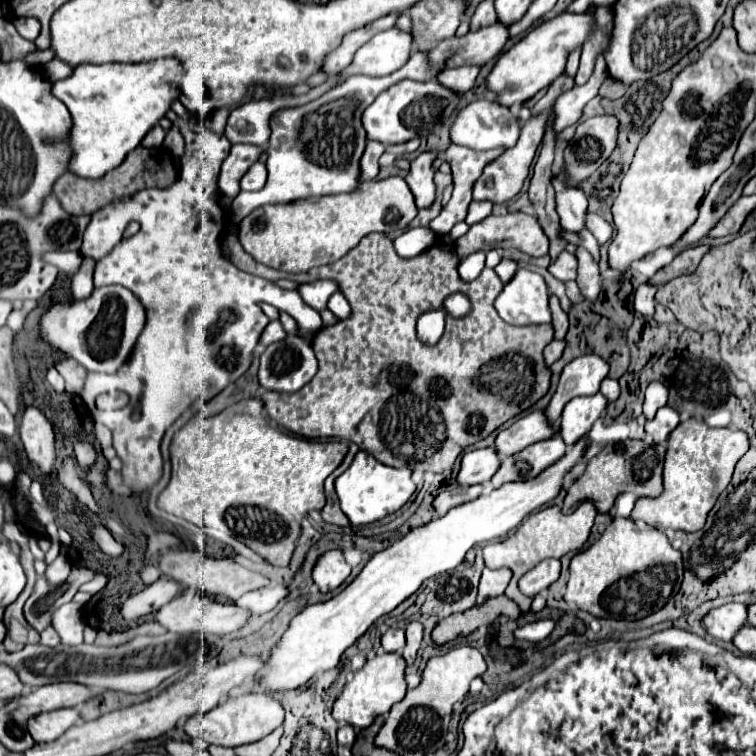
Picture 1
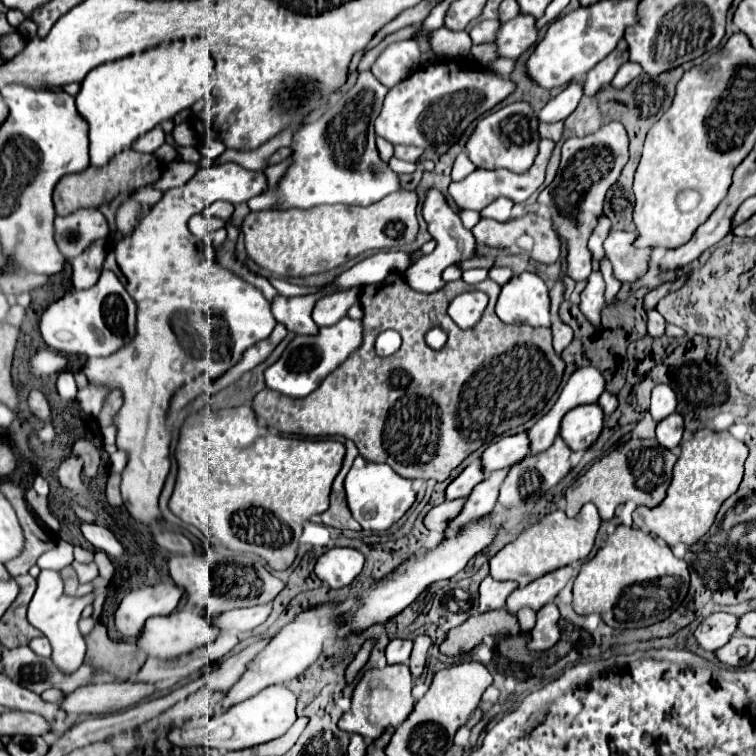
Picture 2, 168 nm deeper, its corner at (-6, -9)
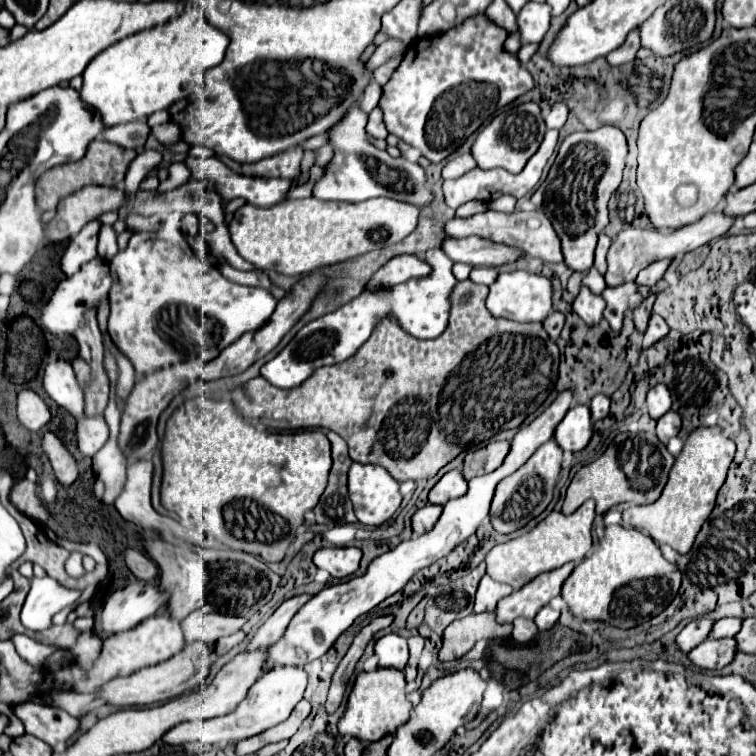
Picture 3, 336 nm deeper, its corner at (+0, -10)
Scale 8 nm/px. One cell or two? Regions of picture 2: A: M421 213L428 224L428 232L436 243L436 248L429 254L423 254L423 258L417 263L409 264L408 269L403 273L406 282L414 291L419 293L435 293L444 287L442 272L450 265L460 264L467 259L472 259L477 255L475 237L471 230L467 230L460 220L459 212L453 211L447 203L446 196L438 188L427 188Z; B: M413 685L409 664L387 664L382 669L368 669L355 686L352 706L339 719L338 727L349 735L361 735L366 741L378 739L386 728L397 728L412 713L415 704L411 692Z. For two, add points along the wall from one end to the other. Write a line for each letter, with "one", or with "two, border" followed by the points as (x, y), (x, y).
A: one
B: one

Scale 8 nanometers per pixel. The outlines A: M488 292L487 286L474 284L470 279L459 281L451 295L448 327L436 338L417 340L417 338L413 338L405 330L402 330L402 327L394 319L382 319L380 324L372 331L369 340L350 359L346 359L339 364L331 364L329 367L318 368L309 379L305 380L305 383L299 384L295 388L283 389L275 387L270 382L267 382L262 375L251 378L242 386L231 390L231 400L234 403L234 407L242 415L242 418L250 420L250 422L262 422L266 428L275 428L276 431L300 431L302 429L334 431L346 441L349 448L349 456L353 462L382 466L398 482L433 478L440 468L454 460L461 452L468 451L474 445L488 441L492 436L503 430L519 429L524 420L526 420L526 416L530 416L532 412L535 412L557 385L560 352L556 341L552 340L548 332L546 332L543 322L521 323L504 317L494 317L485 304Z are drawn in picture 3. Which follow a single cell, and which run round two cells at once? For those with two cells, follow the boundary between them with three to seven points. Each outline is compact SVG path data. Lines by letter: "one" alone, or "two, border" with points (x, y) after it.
A: one

